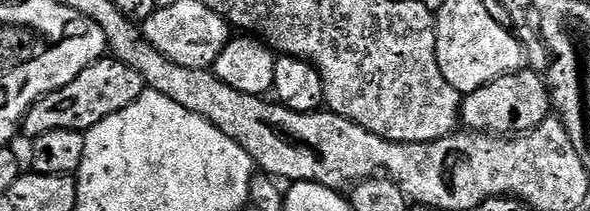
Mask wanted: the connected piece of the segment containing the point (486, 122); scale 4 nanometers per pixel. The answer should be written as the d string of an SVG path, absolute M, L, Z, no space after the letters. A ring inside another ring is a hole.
M530 69L515 71L512 75L503 75L492 83L486 83L476 91L463 95L461 123L466 130L490 133L510 137L532 131L541 121L552 114L551 93L547 90L547 81Z

